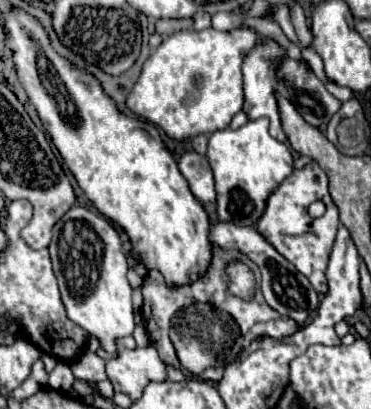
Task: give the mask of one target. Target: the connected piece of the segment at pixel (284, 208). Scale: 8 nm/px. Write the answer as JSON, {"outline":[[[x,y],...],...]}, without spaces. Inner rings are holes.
{"outline":[[[310,162],[302,170],[294,170],[288,178],[284,178],[282,184],[268,196],[266,208],[258,220],[258,232],[286,260],[290,260],[298,268],[298,272],[302,272],[310,280],[312,288],[318,294],[324,294],[328,290],[324,270],[328,264],[328,256],[330,256],[338,226],[340,226],[340,220],[338,220],[336,204],[328,192],[328,176],[316,162]],[[316,200],[322,200],[326,204],[326,214],[320,218],[310,218],[308,206]]]}

